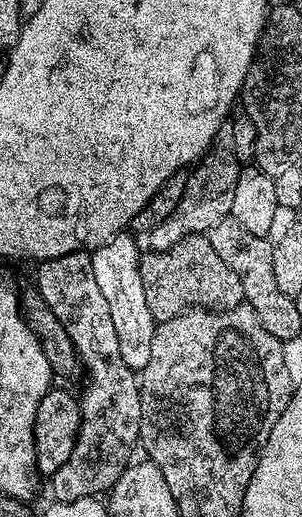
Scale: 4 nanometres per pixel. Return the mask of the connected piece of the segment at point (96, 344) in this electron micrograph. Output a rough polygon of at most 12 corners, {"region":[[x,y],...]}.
{"region":[[91,253],[54,257],[34,288],[88,377],[52,498],[99,497],[132,460],[140,382],[121,359]]}

